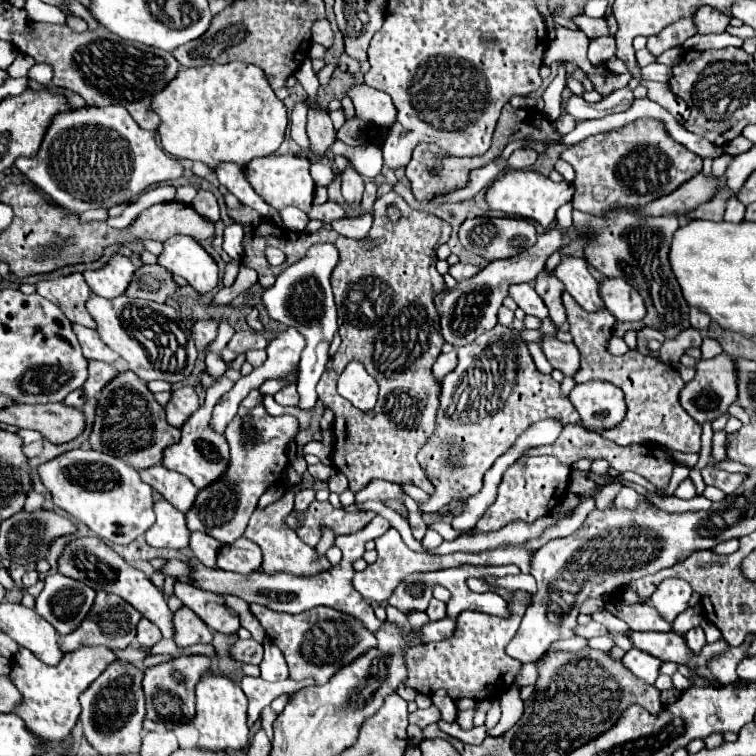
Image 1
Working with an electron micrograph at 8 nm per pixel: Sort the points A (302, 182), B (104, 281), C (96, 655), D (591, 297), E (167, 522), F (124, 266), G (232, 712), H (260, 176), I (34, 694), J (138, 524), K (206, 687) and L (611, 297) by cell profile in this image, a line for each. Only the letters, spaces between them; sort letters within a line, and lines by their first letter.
A H
B F
C I
D
E
G K
J
L

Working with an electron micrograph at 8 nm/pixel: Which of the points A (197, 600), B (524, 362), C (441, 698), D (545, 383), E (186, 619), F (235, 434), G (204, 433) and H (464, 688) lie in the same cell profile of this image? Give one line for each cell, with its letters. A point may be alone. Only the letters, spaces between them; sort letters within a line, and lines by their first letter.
A
B D
C
E
F
G
H

